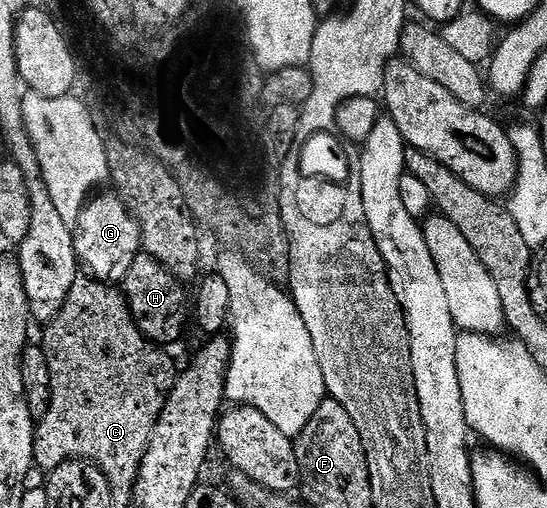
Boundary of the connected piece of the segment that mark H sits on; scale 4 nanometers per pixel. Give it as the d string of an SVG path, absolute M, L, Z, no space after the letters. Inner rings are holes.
M141 253L129 265L129 273L123 278L121 290L131 307L131 316L139 324L141 333L156 345L175 343L183 335L189 323L189 295L183 292L184 284L167 268L161 266L150 255Z

